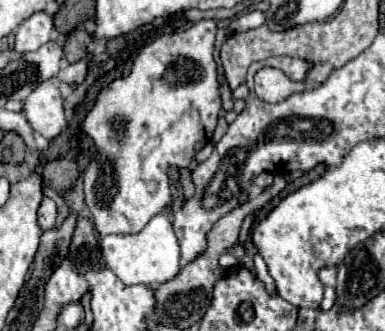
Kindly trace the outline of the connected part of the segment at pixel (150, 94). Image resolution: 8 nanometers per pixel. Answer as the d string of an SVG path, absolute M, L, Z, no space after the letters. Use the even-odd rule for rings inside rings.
M198 21L186 31L158 37L136 55L130 75L106 85L96 95L92 109L86 113L82 129L92 137L96 153L82 175L84 193L94 225L102 237L110 233L138 233L154 215L164 211L172 203L168 171L172 167L188 167L196 151L212 137L222 109L218 71L212 57L216 29L216 21Z

